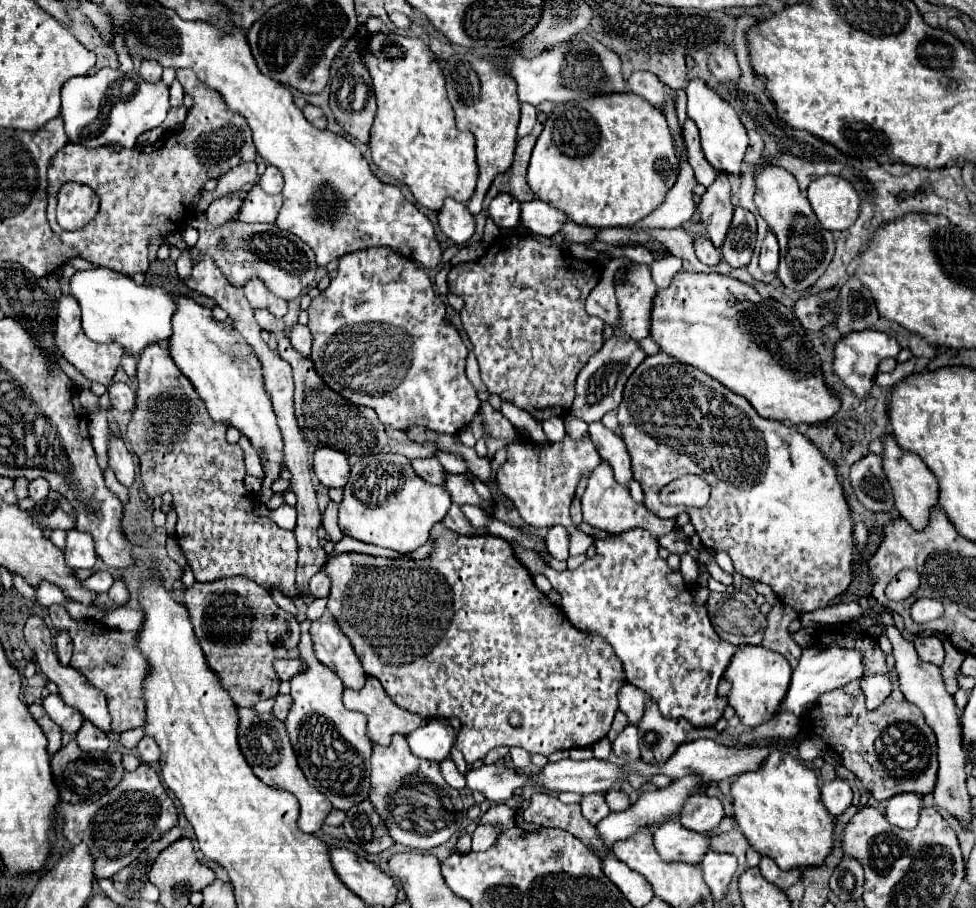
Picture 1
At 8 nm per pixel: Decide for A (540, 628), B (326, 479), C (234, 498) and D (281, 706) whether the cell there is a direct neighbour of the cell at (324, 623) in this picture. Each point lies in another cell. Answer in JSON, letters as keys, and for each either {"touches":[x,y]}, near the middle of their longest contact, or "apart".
{"A":{"touches":[348,641]},"B":"apart","C":"apart","D":"apart"}

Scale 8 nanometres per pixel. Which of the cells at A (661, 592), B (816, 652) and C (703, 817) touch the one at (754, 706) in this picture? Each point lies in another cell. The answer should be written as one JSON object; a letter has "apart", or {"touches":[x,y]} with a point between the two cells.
{"A":{"touches":[729,661]},"B":{"touches":[786,690]},"C":"apart"}

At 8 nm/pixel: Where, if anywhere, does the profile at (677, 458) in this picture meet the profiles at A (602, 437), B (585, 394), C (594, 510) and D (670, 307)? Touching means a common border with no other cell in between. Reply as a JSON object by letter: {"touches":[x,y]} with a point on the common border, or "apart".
{"A":{"touches":[628,453]},"B":{"touches":[626,382]},"C":{"touches":[656,514]},"D":{"touches":[727,388]}}

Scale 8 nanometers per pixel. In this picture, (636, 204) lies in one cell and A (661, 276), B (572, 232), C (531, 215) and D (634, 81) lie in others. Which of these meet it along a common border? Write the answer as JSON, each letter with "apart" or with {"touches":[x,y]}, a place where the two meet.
{"A":"apart","B":{"touches":[581,225]},"C":{"touches":[552,207]},"D":{"touches":[644,99]}}

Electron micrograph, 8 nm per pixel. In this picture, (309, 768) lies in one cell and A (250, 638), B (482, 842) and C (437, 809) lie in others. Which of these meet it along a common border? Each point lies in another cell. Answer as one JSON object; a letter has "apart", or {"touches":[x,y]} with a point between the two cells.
{"A":{"touches":[297,645]},"B":"apart","C":{"touches":[369,770]}}

